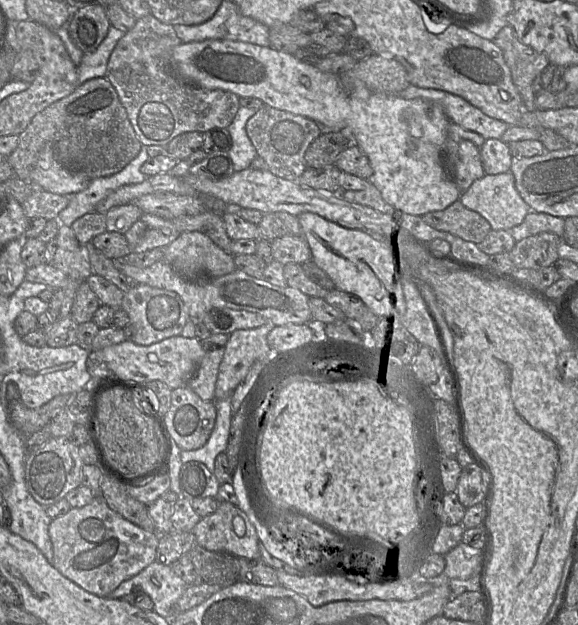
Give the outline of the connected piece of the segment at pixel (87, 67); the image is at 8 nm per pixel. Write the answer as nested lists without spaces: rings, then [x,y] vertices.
[[[112,26],[100,46],[91,53],[84,53],[77,66],[78,83],[81,85],[89,79],[106,77],[109,58],[125,33]]]

